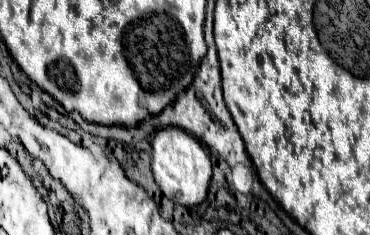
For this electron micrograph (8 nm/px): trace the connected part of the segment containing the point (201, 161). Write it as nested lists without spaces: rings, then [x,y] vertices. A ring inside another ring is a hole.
[[[168,126],[158,130],[152,138],[152,172],[162,194],[180,206],[196,206],[208,194],[208,184],[212,178],[212,164],[208,150],[200,140],[190,136],[182,128]]]

